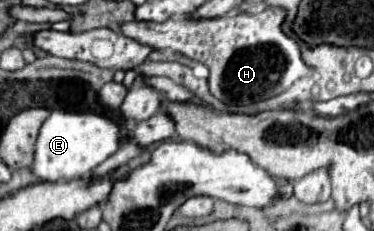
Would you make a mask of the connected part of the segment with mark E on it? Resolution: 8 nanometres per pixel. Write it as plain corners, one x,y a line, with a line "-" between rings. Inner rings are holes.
54,109
50,111
50,115
46,117
38,131
34,143
32,173
40,181
68,181
86,177
92,173
96,165
100,165
104,159
118,151
120,141
122,141
120,127
104,115

